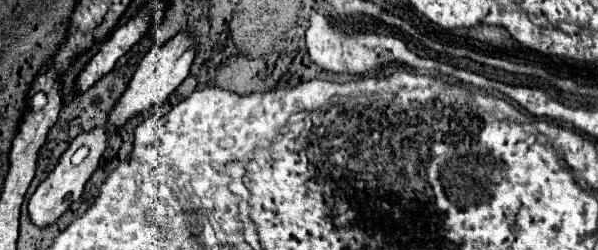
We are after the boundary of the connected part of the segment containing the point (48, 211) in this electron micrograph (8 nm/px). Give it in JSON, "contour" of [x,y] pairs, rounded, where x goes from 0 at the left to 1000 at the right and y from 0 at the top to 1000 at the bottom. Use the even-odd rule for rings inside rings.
{"contour":[[[156,512],[156,520],[149,520],[149,528],[135,528],[135,536],[115,576],[115,592],[102,616],[102,632],[99,632],[95,664],[89,672],[89,688],[65,736],[65,752],[59,760],[55,792],[48,800],[48,856],[52,856],[52,880],[55,880],[62,904],[82,904],[82,896],[89,896],[89,888],[119,824],[119,808],[125,808],[125,800],[135,784],[142,728],[145,728],[145,720],[152,712],[152,696],[162,680],[166,632],[169,632],[169,616],[176,608],[176,592],[179,592],[179,528],[176,528],[176,512]],[[135,576],[145,576],[152,608],[149,608],[149,624],[145,624],[142,648],[135,648],[132,664],[125,664],[125,656],[119,656],[119,624],[125,616],[125,600],[129,600]]]}

